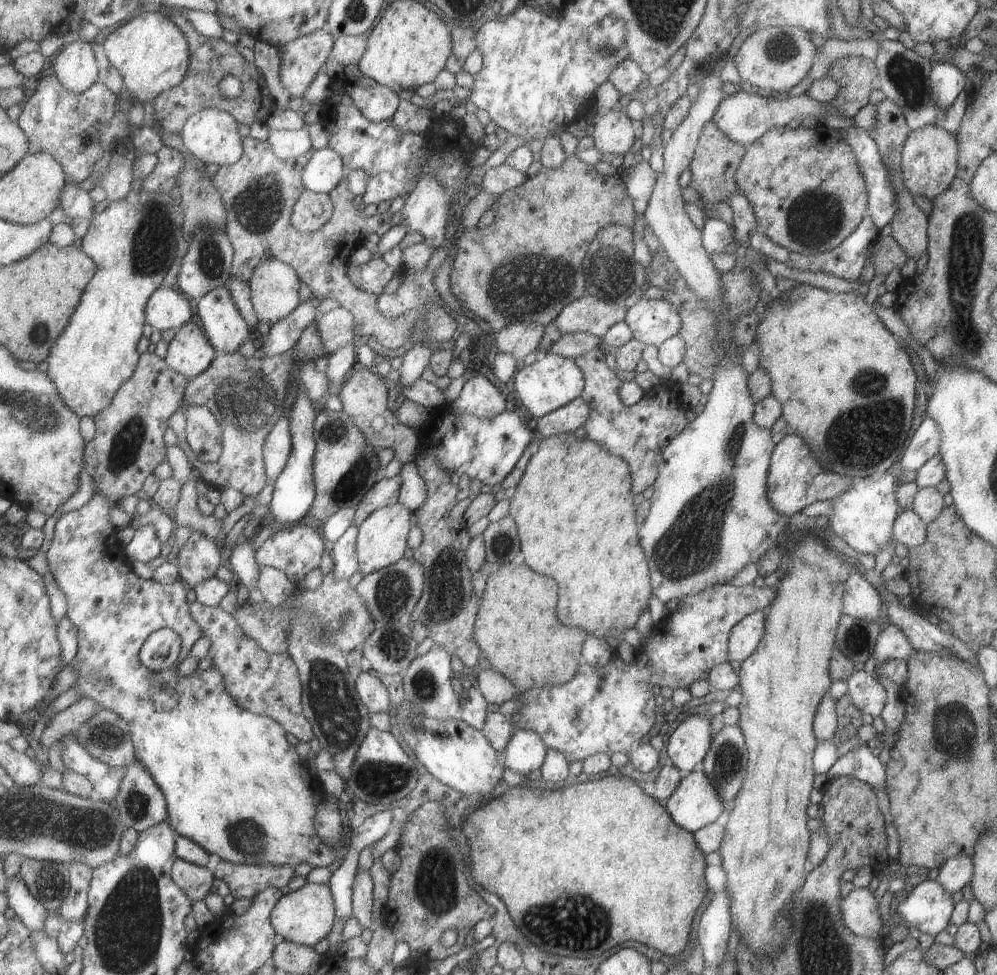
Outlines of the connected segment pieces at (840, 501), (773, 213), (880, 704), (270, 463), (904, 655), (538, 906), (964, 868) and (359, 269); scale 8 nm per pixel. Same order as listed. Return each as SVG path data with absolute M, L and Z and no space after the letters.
M886 471L880 480L870 480L868 477L853 481L854 486L850 490L832 499L832 514L828 517L829 528L859 555L871 554L875 557L888 544L896 542L893 526L902 508L897 501L895 477Z
M822 122L815 128L802 125L795 129L788 125L771 128L744 148L744 158L736 170L736 184L744 198L752 204L758 228L774 244L796 254L824 254L840 246L869 214L866 180L860 172L852 146L834 130L823 126Z
M855 670L847 684L850 698L858 710L873 717L882 714L888 694L875 674Z
M282 417L276 428L268 436L265 457L270 483L277 484L294 452L294 436L292 436L292 420Z
M889 623L877 638L873 657L881 664L896 658L909 662L909 658L912 658L914 650L915 648L910 644L908 636L900 628Z
M609 775L604 778L589 780L583 783L572 784L566 788L556 790L544 790L540 787L516 786L504 796L492 800L490 804L482 808L472 808L466 816L466 834L470 838L470 846L474 852L474 879L485 886L490 892L504 899L510 912L520 927L520 930L542 950L550 954L574 958L590 958L598 956L620 942L636 940L642 942L665 956L678 956L690 940L692 922L696 916L702 900L707 896L709 887L706 884L704 869L706 868L705 854L698 848L693 832L680 828L661 801L652 795L645 794L643 787L633 778L624 775Z
M958 854L958 856L946 860L946 862L940 866L937 880L942 884L942 888L948 890L952 895L970 883L973 874L973 857Z
M376 255L372 262L364 266L352 266L350 274L362 290L383 295L395 273L392 266L382 256Z

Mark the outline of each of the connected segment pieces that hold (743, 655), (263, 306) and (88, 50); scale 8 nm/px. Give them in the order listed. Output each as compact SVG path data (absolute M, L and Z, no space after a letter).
M756 611L739 620L728 638L728 662L737 666L756 650L764 636L765 611Z
M282 257L267 260L261 264L250 282L253 288L253 301L260 320L275 325L286 320L292 312L296 312L303 303L302 294L300 294L302 281L296 268L286 264Z
M78 39L62 48L55 62L56 74L71 91L89 91L99 80L101 64L90 42Z

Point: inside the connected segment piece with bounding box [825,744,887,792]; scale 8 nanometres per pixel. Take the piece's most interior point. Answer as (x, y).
(862, 763)

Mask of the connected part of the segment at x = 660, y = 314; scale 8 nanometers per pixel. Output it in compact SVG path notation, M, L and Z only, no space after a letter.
M643 298L627 308L625 321L634 339L659 347L667 338L678 335L681 318L671 302Z

